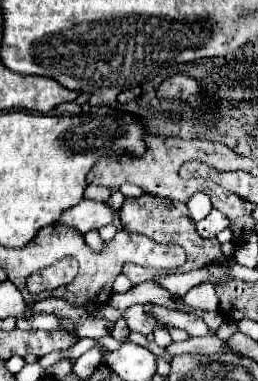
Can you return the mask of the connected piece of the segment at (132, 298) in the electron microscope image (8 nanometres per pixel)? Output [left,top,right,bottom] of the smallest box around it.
[109,282,219,332]

